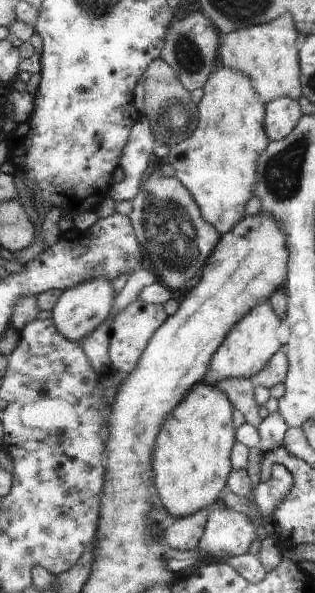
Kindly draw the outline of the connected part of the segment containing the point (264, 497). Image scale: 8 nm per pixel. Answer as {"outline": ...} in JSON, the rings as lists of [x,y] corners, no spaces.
{"outline":[[[283,464],[272,467],[271,477],[259,482],[254,489],[254,501],[257,509],[264,517],[273,517],[275,510],[289,495],[294,486],[294,475]]]}

